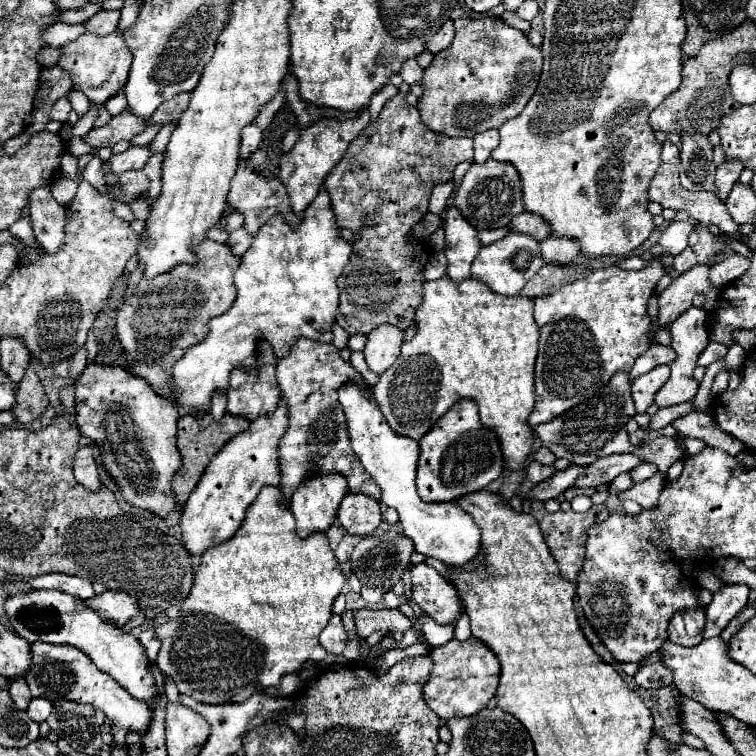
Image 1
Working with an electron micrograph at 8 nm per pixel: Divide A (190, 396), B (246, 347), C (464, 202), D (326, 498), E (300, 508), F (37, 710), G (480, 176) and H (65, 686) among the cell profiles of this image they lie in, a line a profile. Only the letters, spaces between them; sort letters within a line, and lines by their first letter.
A B
C G
D E
F
H

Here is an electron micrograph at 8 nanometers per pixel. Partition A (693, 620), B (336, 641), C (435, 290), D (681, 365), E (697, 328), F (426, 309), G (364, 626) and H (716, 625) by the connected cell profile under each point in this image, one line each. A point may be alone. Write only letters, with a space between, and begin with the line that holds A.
A
B
C F
D E
G
H

